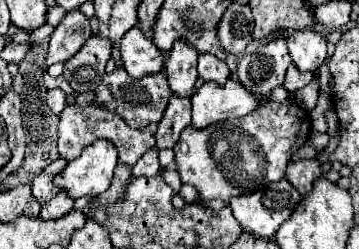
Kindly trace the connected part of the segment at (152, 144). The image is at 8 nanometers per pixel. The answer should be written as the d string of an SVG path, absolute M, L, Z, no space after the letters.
M68 105L62 113L60 113L60 125L58 125L58 151L66 161L76 159L84 147L92 145L98 139L108 139L114 143L118 151L118 164L134 165L146 151L156 149L156 139L154 135L148 131L148 127L142 129L132 129L126 125L126 121L112 113L106 111L102 107L96 105L86 105L86 107L78 107L78 105Z

